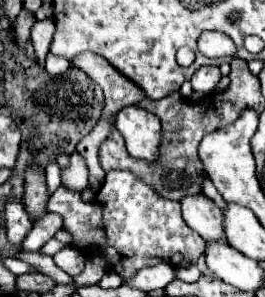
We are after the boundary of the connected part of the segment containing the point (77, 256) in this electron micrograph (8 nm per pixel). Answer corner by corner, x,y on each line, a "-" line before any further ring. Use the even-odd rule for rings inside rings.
64,247
64,249
54,255
54,263
62,271
66,271
68,275
72,275
72,277
76,277
76,275
80,275
84,271
85,262
85,254
73,247

